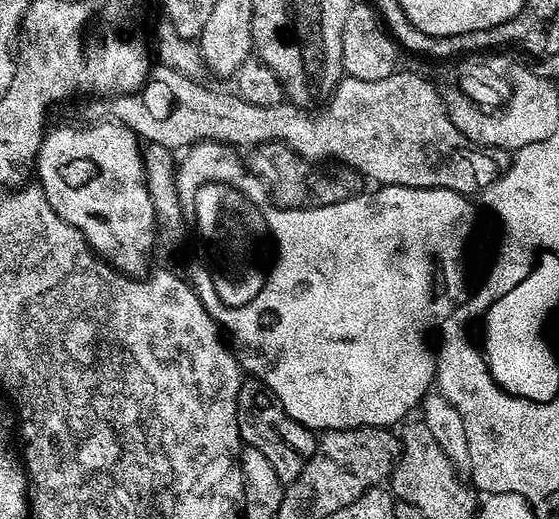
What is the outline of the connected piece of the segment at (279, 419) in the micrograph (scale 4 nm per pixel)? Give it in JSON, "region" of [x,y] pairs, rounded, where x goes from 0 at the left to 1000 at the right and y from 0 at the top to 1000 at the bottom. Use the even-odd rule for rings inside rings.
{"region":[[[445,726],[433,736],[424,767],[424,825],[433,855],[463,865],[463,873],[492,896],[492,911],[499,911],[503,929],[512,934],[530,927],[542,911],[546,886],[567,871],[569,840],[530,815],[465,730]]]}

